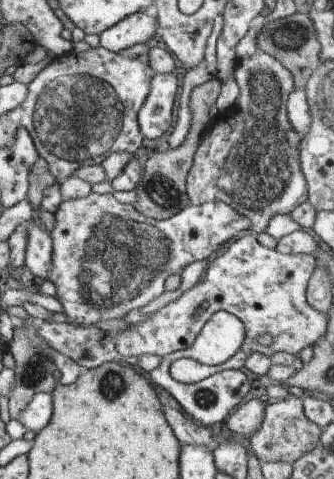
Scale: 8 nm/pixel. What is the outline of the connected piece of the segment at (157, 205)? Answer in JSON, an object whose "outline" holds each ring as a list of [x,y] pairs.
{"outline":[[[193,91],[190,97],[190,130],[185,141],[175,149],[169,147],[167,151],[154,152],[146,161],[141,181],[135,189],[138,199],[133,205],[139,213],[142,213],[144,219],[167,220],[190,204],[186,192],[186,179],[199,145],[199,138],[210,123],[209,105],[200,102],[197,91]]]}

